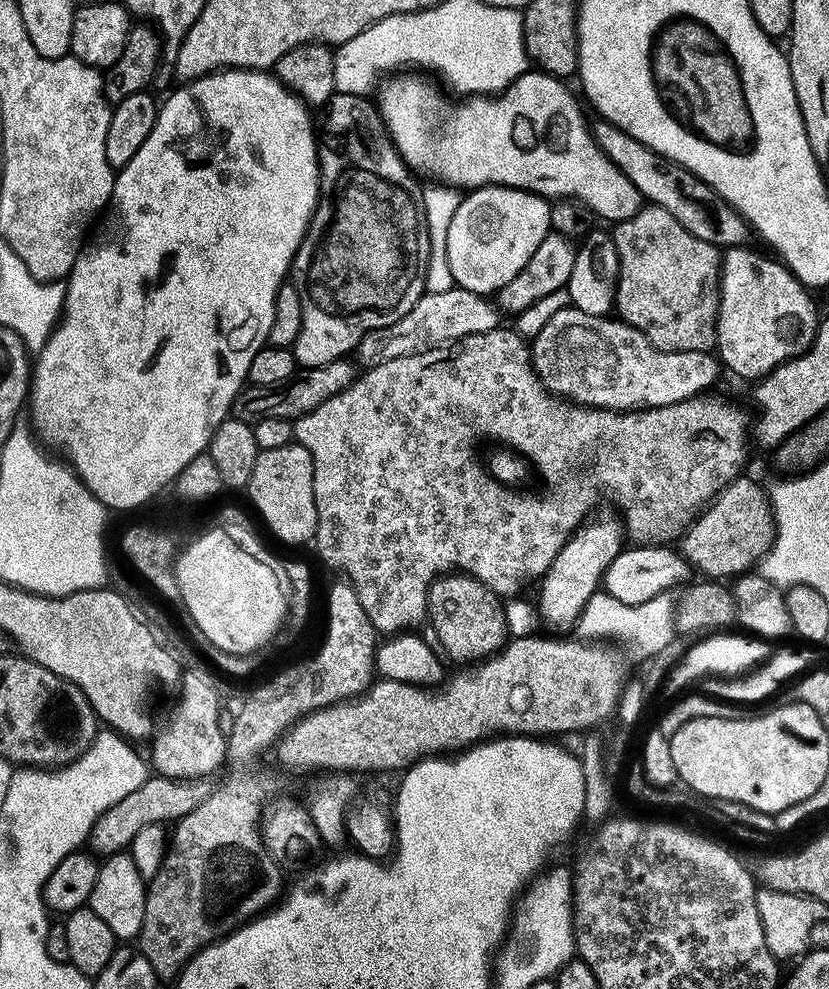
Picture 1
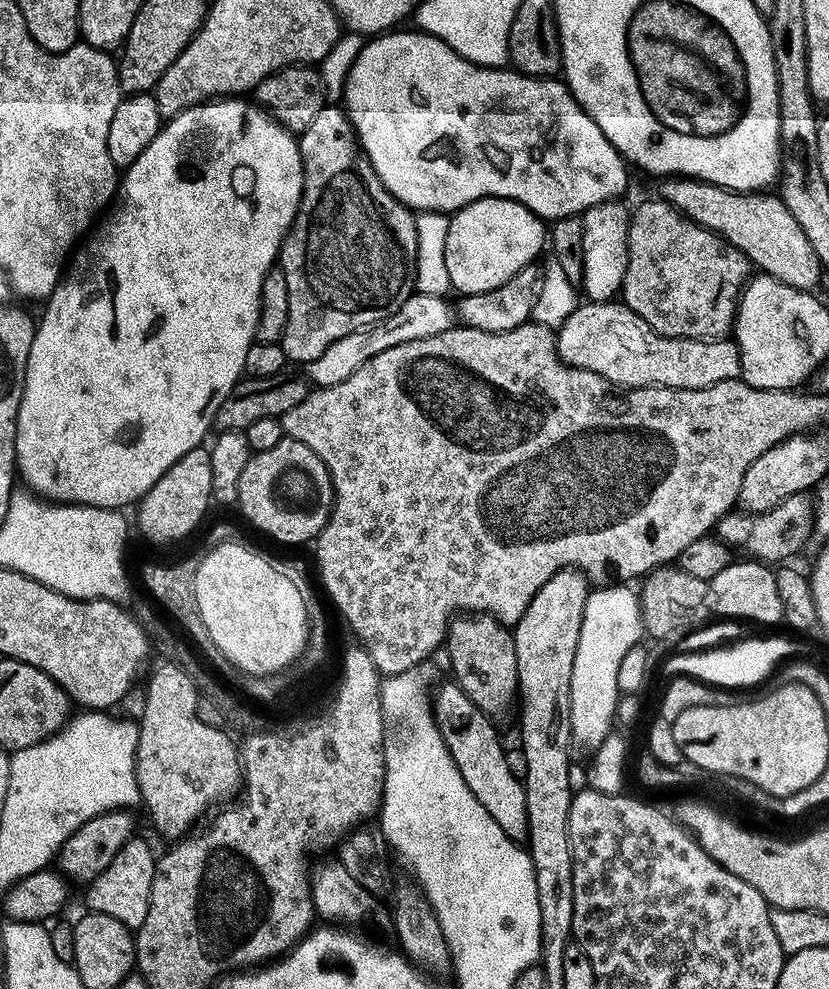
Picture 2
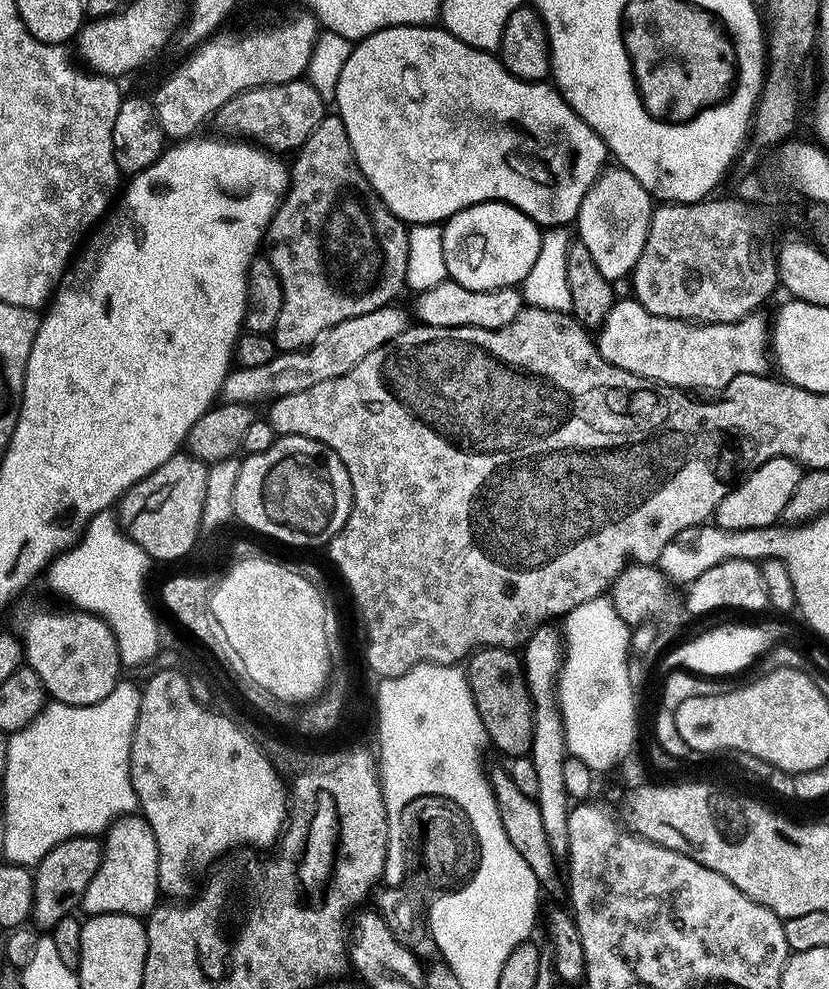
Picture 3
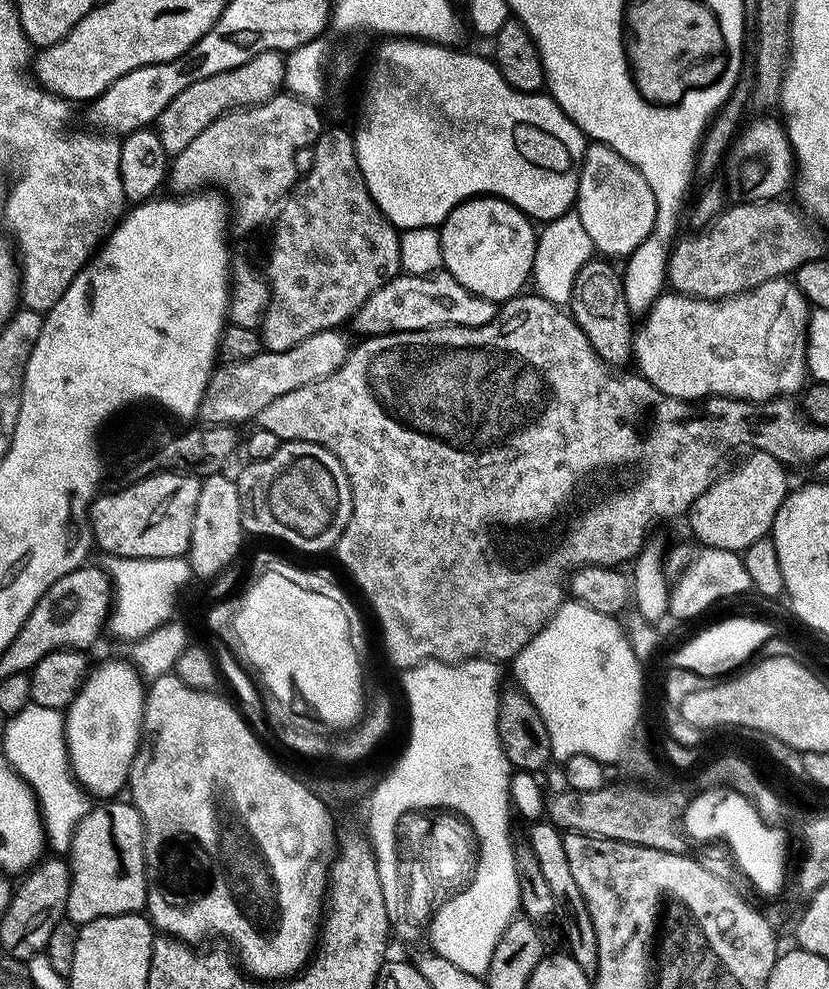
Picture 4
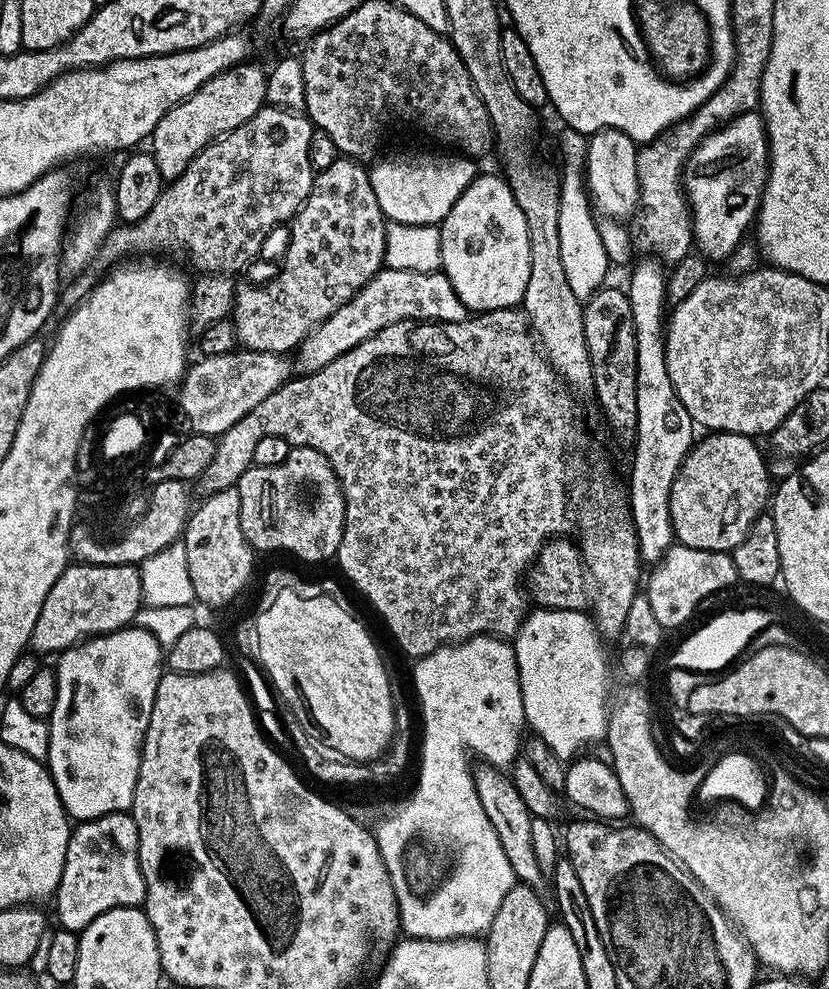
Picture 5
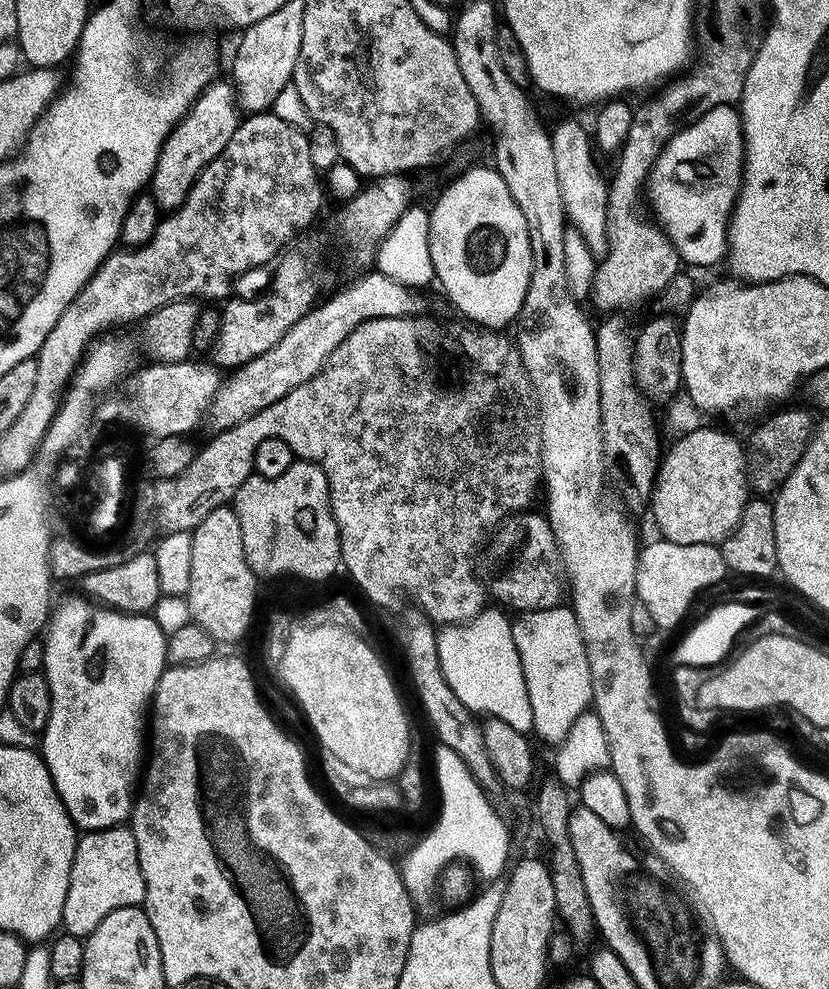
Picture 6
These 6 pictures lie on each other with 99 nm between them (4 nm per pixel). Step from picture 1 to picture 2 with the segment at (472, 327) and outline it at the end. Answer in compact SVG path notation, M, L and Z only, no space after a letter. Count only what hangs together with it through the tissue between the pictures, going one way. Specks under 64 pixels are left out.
M416 292L394 314L382 318L365 328L354 330L354 334L346 334L346 338L338 338L338 342L328 346L326 351L314 358L306 366L306 376L317 388L338 386L338 382L346 382L358 366L370 362L374 354L382 354L382 350L390 350L390 346L402 346L402 342L414 342L418 338L430 338L434 334L442 334L454 327L454 308L444 296L431 296Z

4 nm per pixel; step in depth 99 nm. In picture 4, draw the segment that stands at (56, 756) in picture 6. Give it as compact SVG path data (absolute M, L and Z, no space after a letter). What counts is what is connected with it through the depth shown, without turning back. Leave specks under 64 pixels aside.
M104 660L97 668L95 665L64 712L72 774L85 792L100 796L96 798L116 798L125 791L144 730L146 684L136 668L124 660Z

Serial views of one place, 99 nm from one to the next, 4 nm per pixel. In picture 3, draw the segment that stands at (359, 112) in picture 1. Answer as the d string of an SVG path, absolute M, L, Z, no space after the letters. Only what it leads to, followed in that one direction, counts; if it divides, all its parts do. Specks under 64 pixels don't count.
M325 115L324 120L318 122L318 126L314 126L310 138L306 138L304 145L295 149L295 156L296 161L291 161L290 164L288 191L284 193L283 200L276 208L263 243L270 266L274 266L274 270L278 270L278 278L282 282L282 310L278 313L276 329L270 333L276 339L276 346L280 352L299 352L301 348L308 348L318 338L318 334L322 334L322 330L330 330L334 326L338 326L338 322L346 322L346 318L358 318L358 314L370 314L370 310L389 307L395 301L392 299L406 288L408 228L405 221L397 218L385 206L380 195L370 186L366 174L362 174L362 170L354 158L354 150L350 146L350 134L346 134L346 126L340 115Z

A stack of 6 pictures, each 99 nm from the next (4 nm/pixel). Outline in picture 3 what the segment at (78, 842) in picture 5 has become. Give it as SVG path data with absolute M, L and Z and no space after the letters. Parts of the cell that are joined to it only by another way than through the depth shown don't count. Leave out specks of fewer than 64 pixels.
M143 815L122 816L108 825L102 836L104 854L100 857L98 874L86 886L82 908L88 916L102 914L126 914L147 917L161 899L158 882L158 842L154 830Z

